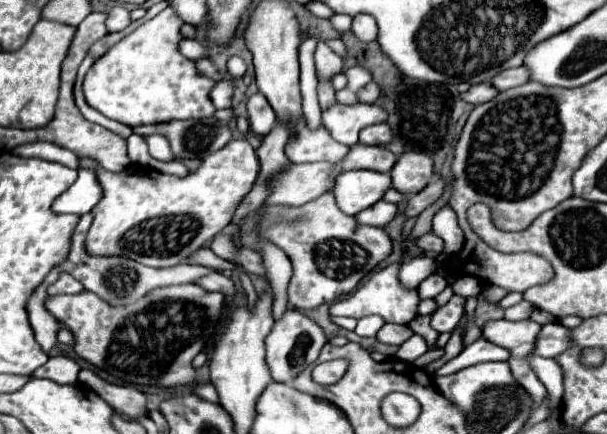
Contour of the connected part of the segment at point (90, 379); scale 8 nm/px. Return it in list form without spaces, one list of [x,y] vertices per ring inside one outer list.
[[[82,370],[78,380],[84,382],[96,394],[100,394],[116,410],[116,414],[128,414],[132,418],[146,416],[144,396],[136,394],[136,388],[110,384],[110,382],[102,380],[98,374],[94,374],[92,370]]]

